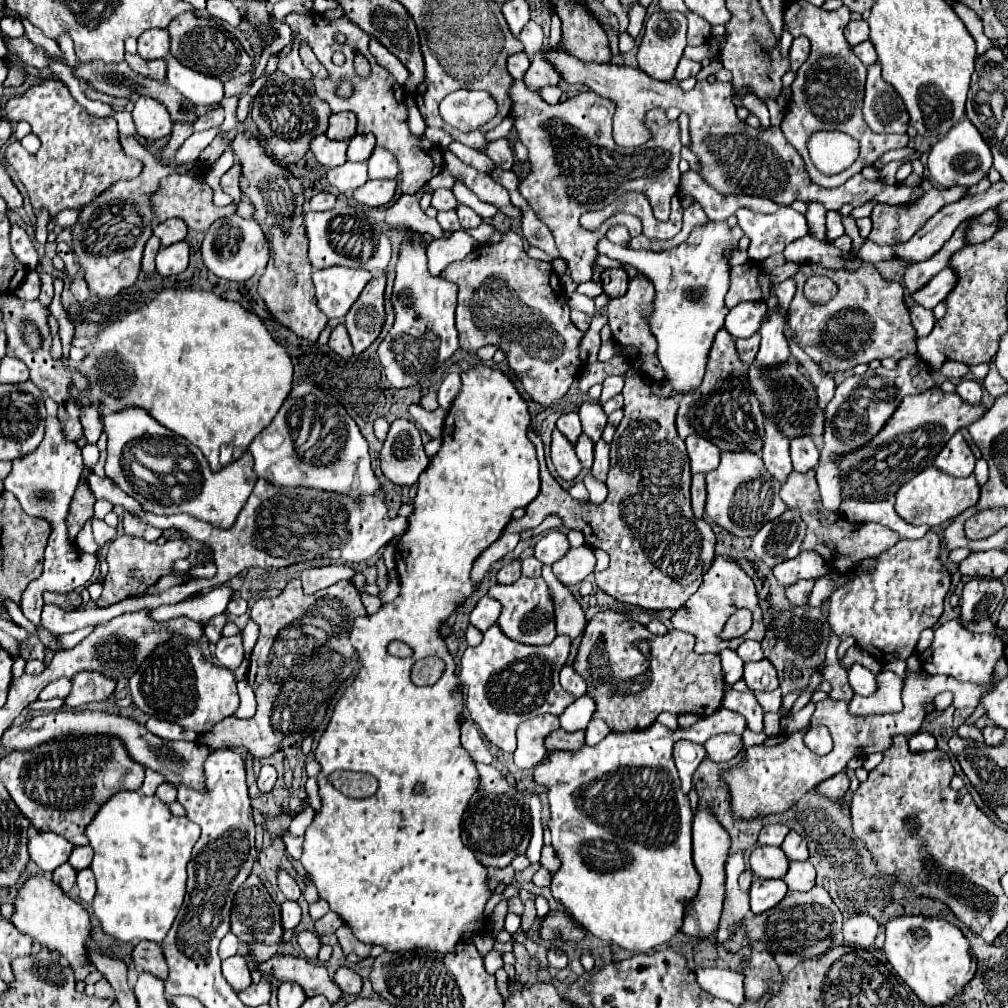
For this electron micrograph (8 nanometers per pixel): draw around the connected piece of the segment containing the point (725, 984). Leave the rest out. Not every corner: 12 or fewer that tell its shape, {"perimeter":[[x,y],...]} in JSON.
{"perimeter":[[696,968],[708,994],[742,1004],[742,978],[734,970]]}

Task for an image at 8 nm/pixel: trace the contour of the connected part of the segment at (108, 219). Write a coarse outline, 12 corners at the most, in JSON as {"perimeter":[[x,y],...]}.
{"perimeter":[[135,138],[144,163],[80,212],[72,250],[90,292],[136,282],[154,220],[146,192],[170,174]]}

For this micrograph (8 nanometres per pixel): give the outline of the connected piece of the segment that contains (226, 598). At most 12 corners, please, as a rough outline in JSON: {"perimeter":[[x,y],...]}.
{"perimeter":[[222,584],[198,598],[160,606],[156,620],[190,616],[206,624],[226,610],[234,588]]}

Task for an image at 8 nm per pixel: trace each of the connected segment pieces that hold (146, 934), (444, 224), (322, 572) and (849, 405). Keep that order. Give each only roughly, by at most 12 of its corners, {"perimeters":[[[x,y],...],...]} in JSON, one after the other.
{"perimeters":[[[122,790],[86,826],[92,910],[162,942],[198,824]],[[455,210],[439,211],[436,219],[443,230],[460,229]],[[344,564],[308,568],[300,574],[302,590],[314,594],[356,572]],[[928,370],[846,378],[826,406],[816,468],[824,510],[840,496],[834,456],[864,444],[900,400],[934,386]]]}

